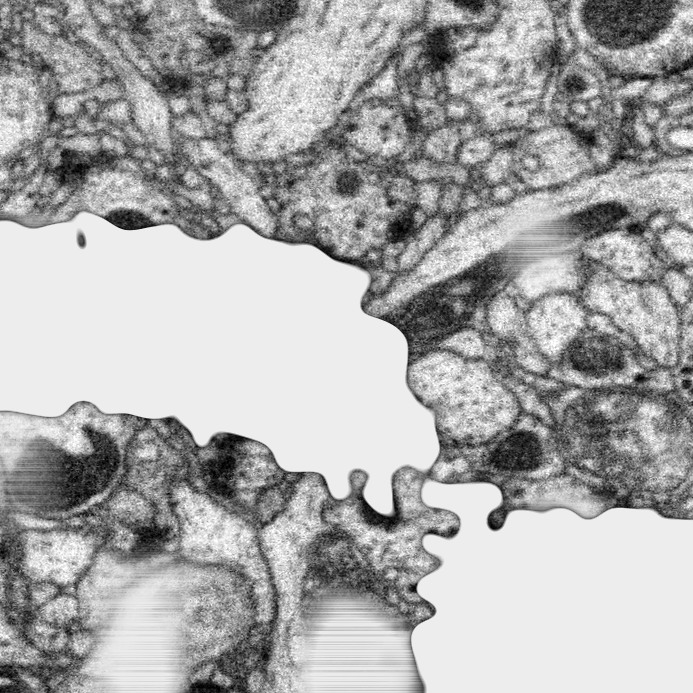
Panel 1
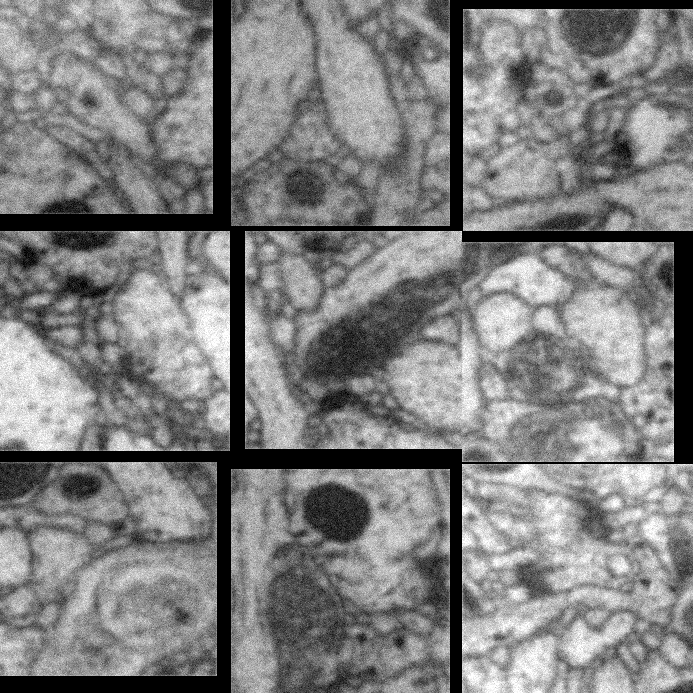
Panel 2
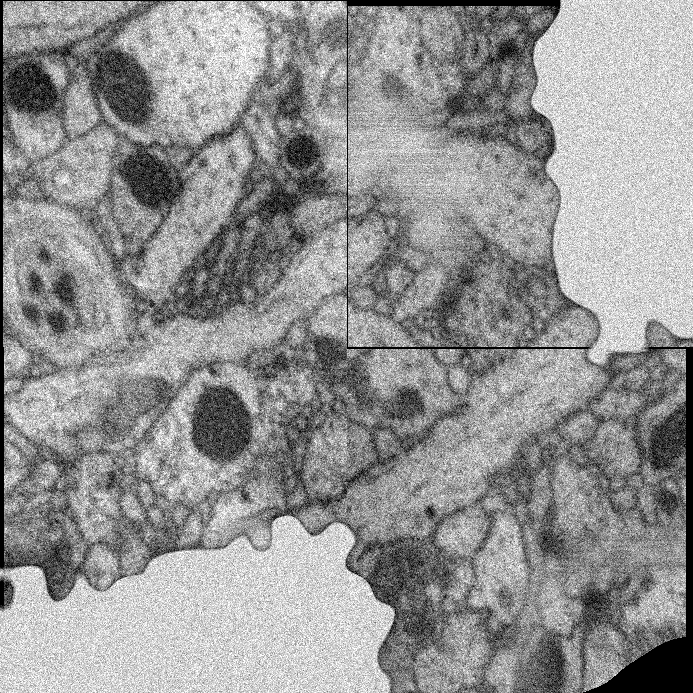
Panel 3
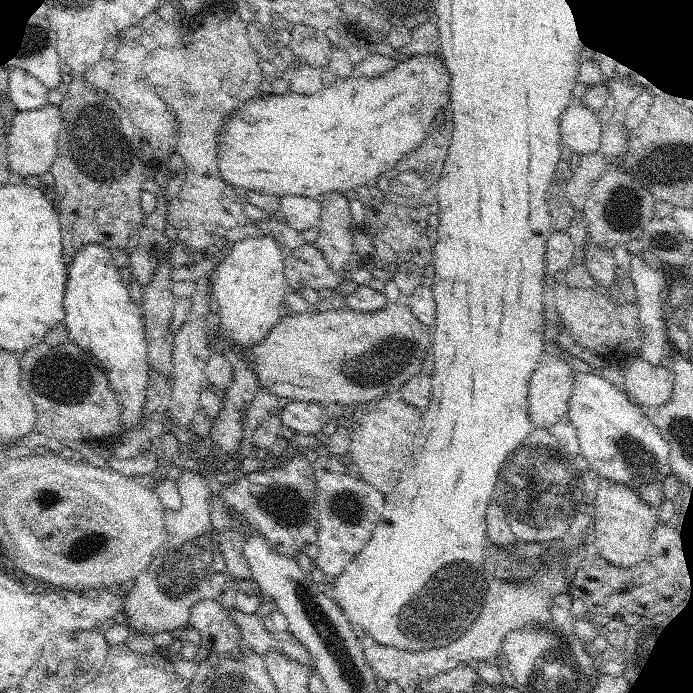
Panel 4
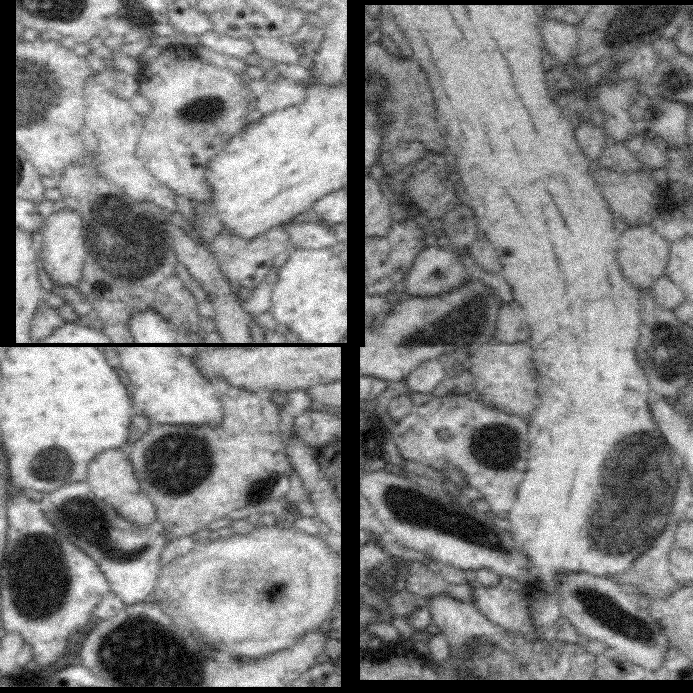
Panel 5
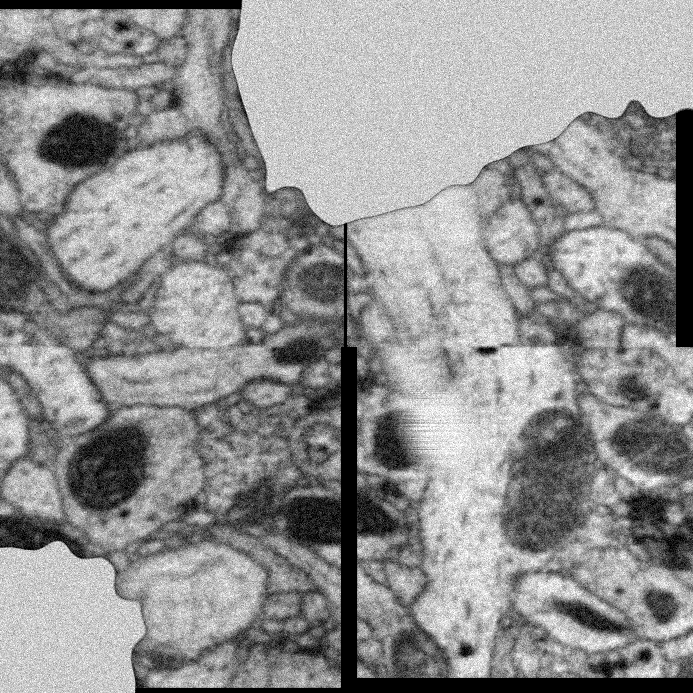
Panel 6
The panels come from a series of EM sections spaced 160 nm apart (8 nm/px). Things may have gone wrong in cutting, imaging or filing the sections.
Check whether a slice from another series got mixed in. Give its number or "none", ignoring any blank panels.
none

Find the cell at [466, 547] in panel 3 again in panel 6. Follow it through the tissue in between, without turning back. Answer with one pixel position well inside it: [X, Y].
[511, 235]

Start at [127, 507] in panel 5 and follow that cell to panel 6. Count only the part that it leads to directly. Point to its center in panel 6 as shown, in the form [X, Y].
[30, 487]

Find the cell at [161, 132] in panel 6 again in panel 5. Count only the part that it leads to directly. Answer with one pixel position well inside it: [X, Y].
[284, 94]

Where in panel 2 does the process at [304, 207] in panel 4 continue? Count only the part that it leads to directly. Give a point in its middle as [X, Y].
[223, 246]

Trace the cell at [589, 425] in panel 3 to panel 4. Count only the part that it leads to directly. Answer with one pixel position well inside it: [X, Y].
[560, 250]

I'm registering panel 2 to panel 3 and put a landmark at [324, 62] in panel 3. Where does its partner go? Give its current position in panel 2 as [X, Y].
[33, 285]

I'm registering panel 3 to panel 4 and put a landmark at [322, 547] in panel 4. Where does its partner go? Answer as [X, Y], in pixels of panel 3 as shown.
[225, 481]

